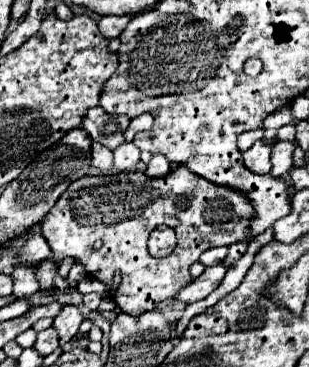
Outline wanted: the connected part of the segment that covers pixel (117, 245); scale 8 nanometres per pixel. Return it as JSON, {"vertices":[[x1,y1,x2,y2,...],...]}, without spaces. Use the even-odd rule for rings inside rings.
{"vertices":[[184,167,174,169,170,175,166,175,162,179,150,179,140,171,118,173,118,175,86,175,82,179,76,179,62,193,62,197,56,201,52,211,42,221,44,223,42,235,54,253,54,261,46,259,46,261,38,263,36,275,38,275,42,291,50,293,54,289,56,263,64,257,74,257,76,261,80,261,86,267,90,277,100,279,104,283,110,283,114,271,120,271,122,279,126,277,126,287,124,287,126,297,128,295,140,297,138,303,144,303,144,305,138,305,138,307,148,305,148,309,154,309,160,301,172,299,178,289,182,289,184,285,188,285,192,281,188,269,194,261,198,261,202,251,212,247,228,246,242,241,246,237,250,238,252,217,254,217,254,209,252,209,248,195,244,195,242,191,236,191,236,189,226,189,226,185,214,185,212,181,206,181,204,177,198,177,196,173,192,173,190,169,184,169],[158,225,170,225,176,231,176,249,172,251,172,255,168,255,164,259,150,257,148,247,146,247,146,239,148,239,150,231,156,229],[96,241,102,243,100,249,94,249]]}

